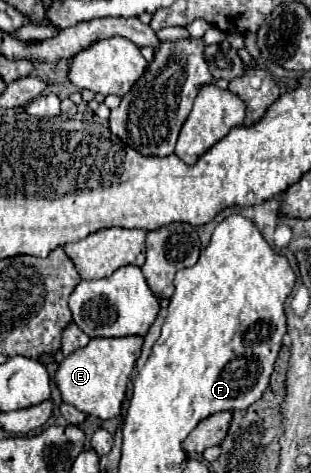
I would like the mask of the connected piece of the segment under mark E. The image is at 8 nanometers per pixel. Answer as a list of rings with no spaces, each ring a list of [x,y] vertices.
[[[120,337],[120,339],[90,339],[90,343],[70,357],[66,357],[56,371],[56,385],[62,391],[62,399],[76,409],[98,417],[114,419],[120,415],[120,407],[126,399],[130,373],[140,357],[144,337]]]

